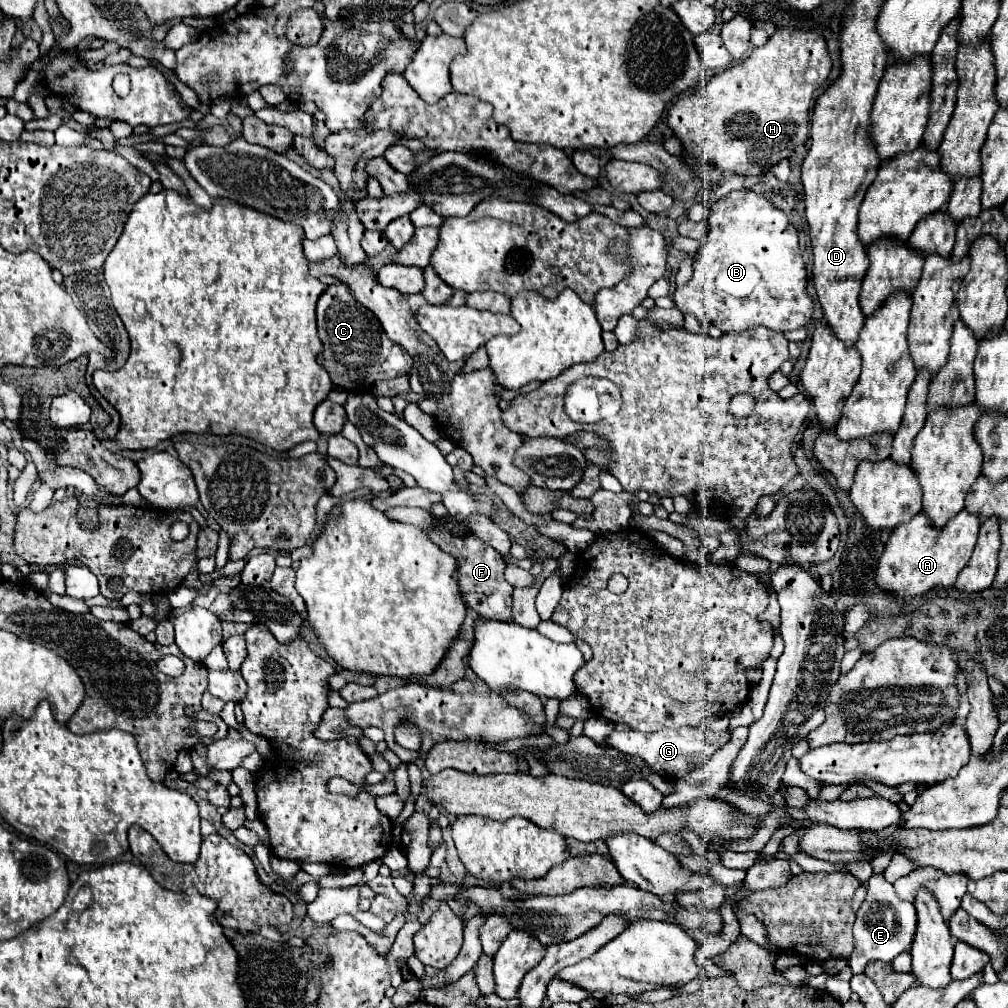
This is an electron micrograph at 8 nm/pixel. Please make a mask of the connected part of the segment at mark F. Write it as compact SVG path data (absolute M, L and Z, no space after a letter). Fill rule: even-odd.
M441 525L427 531L427 535L441 551L447 551L449 555L455 557L455 561L457 561L457 583L459 583L459 591L463 595L463 601L485 619L513 621L511 619L513 587L505 581L505 575L503 575L505 559L489 543L485 543L483 539L479 539L473 533L453 535L449 529L439 529L439 527Z

